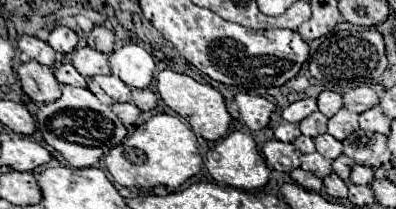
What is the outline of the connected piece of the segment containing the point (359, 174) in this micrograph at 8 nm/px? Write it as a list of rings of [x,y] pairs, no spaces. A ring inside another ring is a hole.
[[[355,165],[351,173],[351,181],[359,185],[371,185],[373,183],[373,169],[365,165]]]

